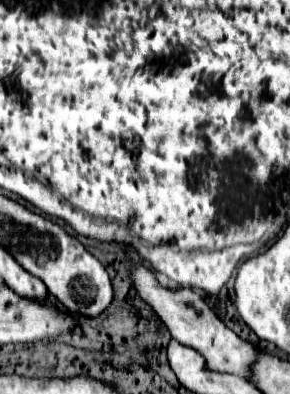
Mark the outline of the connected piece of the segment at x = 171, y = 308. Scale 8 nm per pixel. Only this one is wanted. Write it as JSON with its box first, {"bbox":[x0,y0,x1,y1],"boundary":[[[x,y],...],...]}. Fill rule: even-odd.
{"bbox":[128,263,254,377],"boundary":[[[128,263],[128,271],[130,271],[130,281],[136,289],[136,293],[140,295],[142,301],[146,301],[154,313],[158,315],[158,319],[168,327],[170,335],[196,349],[198,353],[202,353],[206,357],[206,363],[208,363],[208,369],[216,369],[220,373],[232,373],[232,375],[242,375],[242,377],[250,377],[250,363],[254,361],[254,345],[244,341],[242,337],[238,337],[232,329],[228,329],[218,317],[216,313],[206,305],[206,301],[194,293],[192,289],[186,289],[186,287],[180,287],[180,289],[168,289],[168,287],[162,287],[156,279],[156,275],[146,269],[142,263]],[[192,303],[192,307],[188,305]],[[200,311],[200,315],[196,313]]]}

